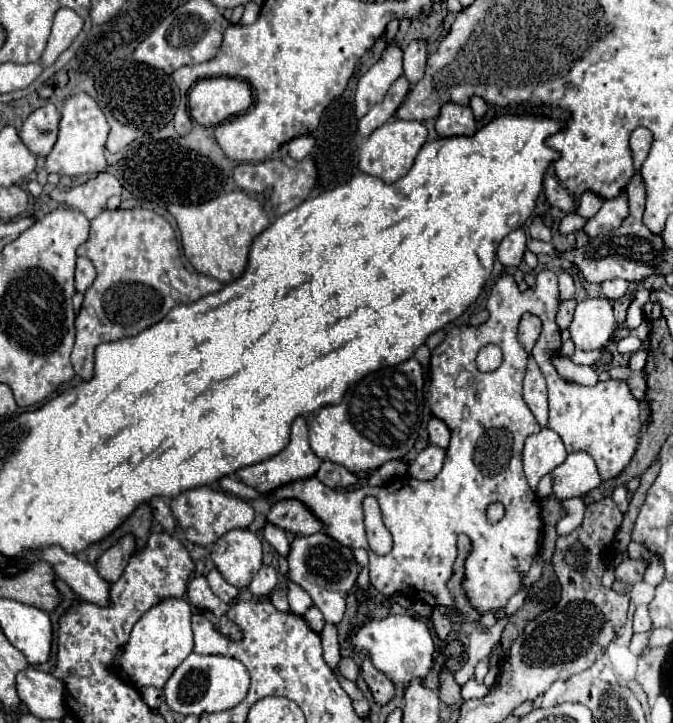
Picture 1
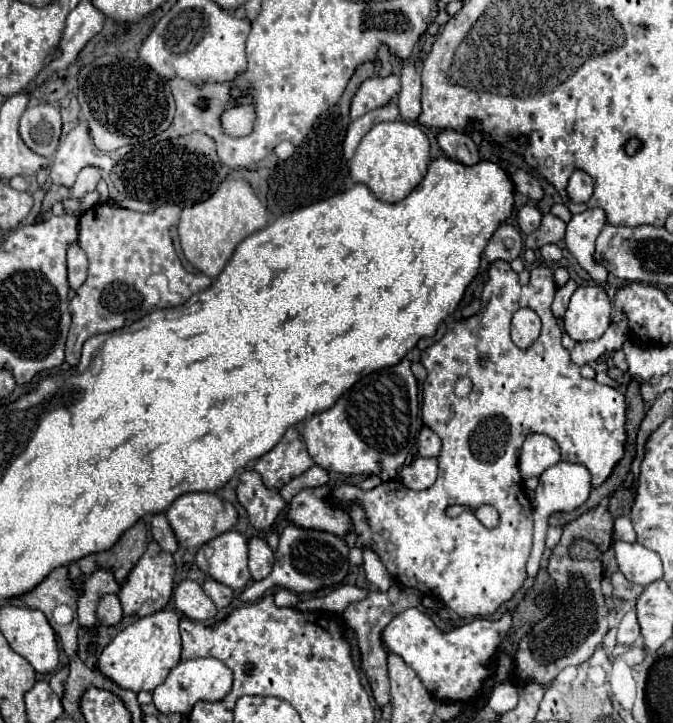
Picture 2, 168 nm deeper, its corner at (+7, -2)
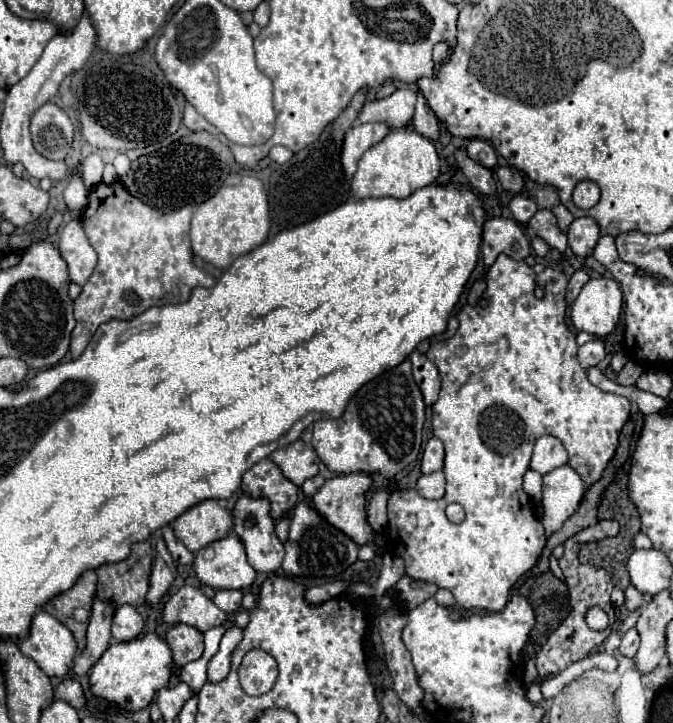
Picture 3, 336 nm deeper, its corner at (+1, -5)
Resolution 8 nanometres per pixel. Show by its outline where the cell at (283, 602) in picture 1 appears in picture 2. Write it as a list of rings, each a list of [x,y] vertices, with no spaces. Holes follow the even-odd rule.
[[[279,589],[275,593],[275,605],[277,607],[295,607],[301,601],[301,597],[289,589]]]

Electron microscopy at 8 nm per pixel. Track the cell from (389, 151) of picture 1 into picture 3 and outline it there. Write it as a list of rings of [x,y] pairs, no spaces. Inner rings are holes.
[[[391,130],[381,142],[371,146],[359,160],[359,168],[351,182],[355,198],[407,198],[415,190],[433,184],[439,178],[439,156],[433,142],[415,130]]]

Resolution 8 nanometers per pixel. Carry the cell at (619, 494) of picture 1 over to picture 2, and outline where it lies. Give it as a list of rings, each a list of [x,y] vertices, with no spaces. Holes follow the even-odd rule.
[[[617,517],[615,519],[615,537],[619,541],[627,541],[627,543],[635,543],[637,541],[637,535],[633,531],[633,525],[631,525],[629,517]]]

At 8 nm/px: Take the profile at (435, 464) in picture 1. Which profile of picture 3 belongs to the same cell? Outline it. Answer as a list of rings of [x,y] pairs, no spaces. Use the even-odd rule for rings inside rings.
[[[439,470],[439,472],[431,472],[431,474],[419,476],[415,490],[423,498],[433,498],[433,500],[441,498],[443,492],[445,492],[445,476],[443,476],[443,472]]]

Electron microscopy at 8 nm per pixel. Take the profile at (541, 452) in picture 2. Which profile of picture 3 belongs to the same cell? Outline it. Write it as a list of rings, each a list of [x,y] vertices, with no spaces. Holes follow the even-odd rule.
[[[541,436],[535,442],[533,458],[531,458],[531,470],[539,474],[547,474],[559,466],[567,464],[567,452],[565,446],[555,436]]]

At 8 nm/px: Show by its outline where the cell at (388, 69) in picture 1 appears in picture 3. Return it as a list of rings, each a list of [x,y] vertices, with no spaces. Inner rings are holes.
[[[399,88],[387,98],[369,100],[361,114],[361,122],[385,122],[391,128],[401,128],[411,120],[411,112],[415,108],[415,90]]]

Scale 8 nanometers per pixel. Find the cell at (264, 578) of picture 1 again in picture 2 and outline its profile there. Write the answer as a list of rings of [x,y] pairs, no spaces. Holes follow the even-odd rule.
[[[261,537],[249,539],[249,571],[255,581],[265,579],[273,569],[273,551]]]

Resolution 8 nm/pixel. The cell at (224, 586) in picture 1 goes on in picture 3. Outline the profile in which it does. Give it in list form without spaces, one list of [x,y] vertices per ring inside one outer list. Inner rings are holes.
[[[217,590],[213,602],[225,612],[237,612],[241,608],[241,598],[243,598],[241,590]]]

